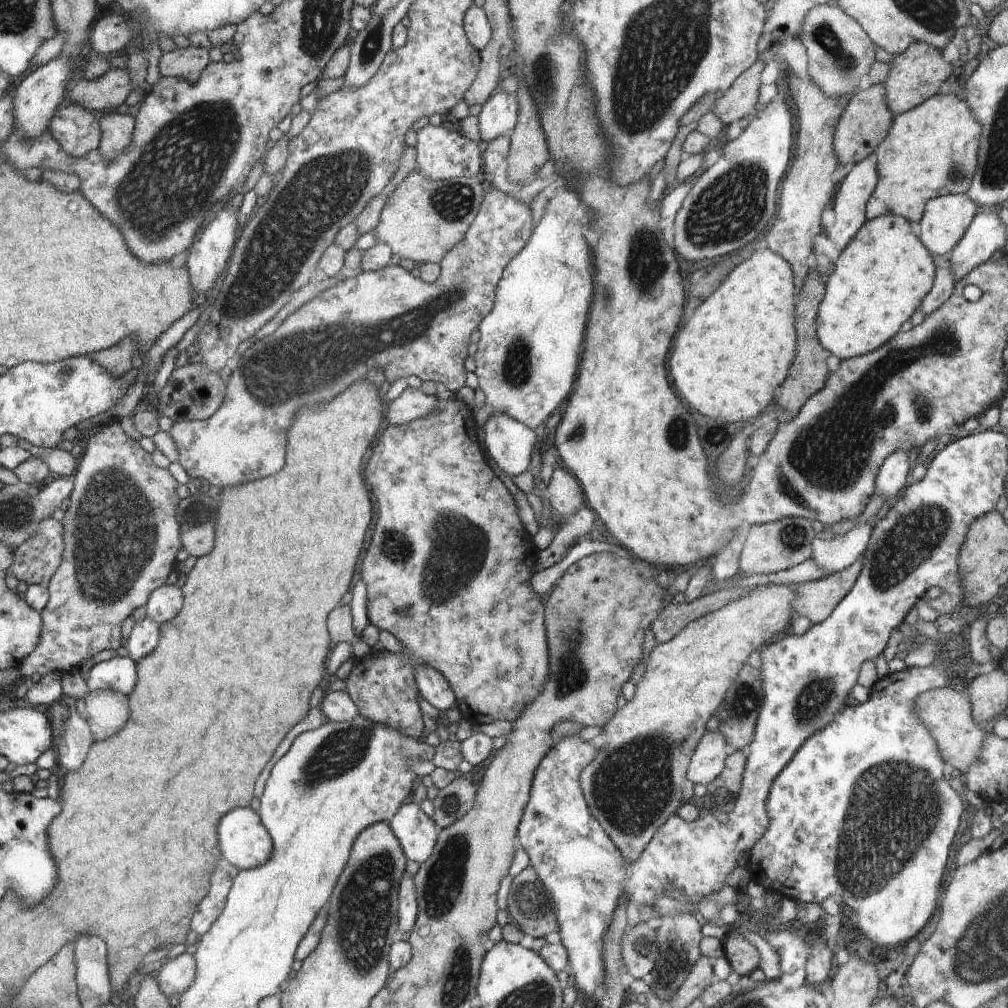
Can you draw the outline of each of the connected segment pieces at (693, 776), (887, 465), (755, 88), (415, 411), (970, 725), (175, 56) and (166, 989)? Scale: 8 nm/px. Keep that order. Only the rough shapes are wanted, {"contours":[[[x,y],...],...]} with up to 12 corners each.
{"contours":[[[706,731],[686,778],[709,785],[736,752],[720,731]],[[904,449],[883,460],[875,486],[893,503],[911,481],[913,455]],[[765,62],[742,72],[712,112],[726,125],[759,110]],[[408,386],[385,404],[385,424],[403,425],[437,409],[435,395]],[[955,686],[917,696],[942,760],[965,774],[991,729]],[[204,47],[162,53],[162,77],[194,83],[209,62]],[[193,954],[162,965],[156,980],[168,997],[180,996],[194,982]]]}

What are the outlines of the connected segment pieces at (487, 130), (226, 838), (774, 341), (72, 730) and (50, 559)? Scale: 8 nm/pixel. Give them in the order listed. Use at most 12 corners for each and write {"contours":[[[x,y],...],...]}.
{"contours":[[[498,86],[478,115],[481,140],[512,134],[516,93]],[[248,807],[226,813],[217,837],[240,871],[266,864],[272,837]],[[760,246],[678,330],[708,418],[772,408],[796,354],[788,261]],[[67,705],[57,764],[77,771],[94,744],[88,723]],[[52,517],[14,548],[8,572],[47,586],[63,557],[63,524]]]}

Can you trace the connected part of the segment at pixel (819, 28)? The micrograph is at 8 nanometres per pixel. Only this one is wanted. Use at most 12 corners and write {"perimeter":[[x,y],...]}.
{"perimeter":[[834,3],[799,39],[827,97],[857,92],[875,62],[866,31]]}

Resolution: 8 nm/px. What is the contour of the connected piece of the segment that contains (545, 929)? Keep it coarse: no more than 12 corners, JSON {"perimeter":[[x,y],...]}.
{"perimeter":[[530,866],[513,877],[509,920],[531,937],[559,930]]}

